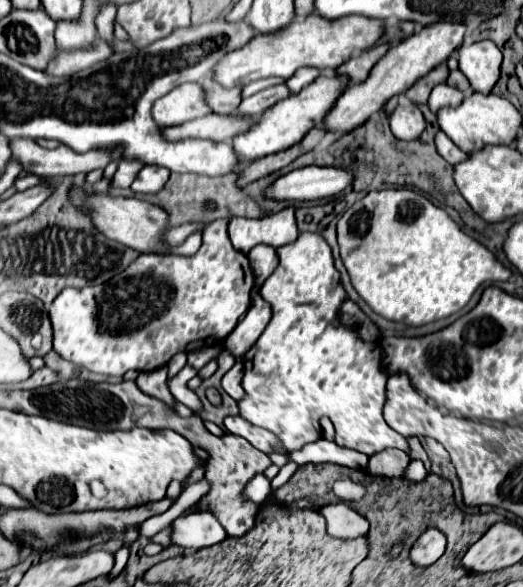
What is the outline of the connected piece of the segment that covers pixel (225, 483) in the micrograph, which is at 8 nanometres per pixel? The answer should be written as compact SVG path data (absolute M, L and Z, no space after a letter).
M191 415L191 417L179 417L179 421L169 421L169 427L177 431L179 435L183 435L193 447L203 447L209 453L209 461L205 465L205 477L211 483L209 493L199 501L199 511L211 511L221 525L227 529L227 533L231 537L239 537L245 535L249 531L249 527L255 525L255 513L257 513L257 505L255 503L247 503L247 501L239 501L239 495L245 487L245 483L257 475L263 473L269 465L271 459L267 453L255 449L249 441L245 441L243 437L225 433L221 437L211 435L205 425L201 423L199 415Z

